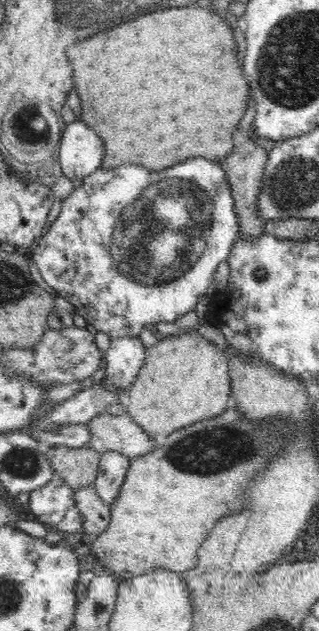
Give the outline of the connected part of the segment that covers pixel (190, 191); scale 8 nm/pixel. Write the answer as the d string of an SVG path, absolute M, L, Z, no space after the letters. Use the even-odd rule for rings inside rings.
M202 157L196 159L186 159L184 163L178 163L170 169L158 171L158 173L148 173L144 167L136 165L122 165L112 169L100 169L94 174L82 180L82 185L78 189L73 189L70 195L63 199L61 211L56 220L45 231L43 236L36 241L32 261L36 263L39 275L46 285L67 299L75 309L75 313L84 317L87 325L94 327L98 333L106 333L113 340L119 337L137 336L145 325L158 323L170 323L180 319L182 315L194 311L198 297L207 295L208 287L214 279L214 273L222 261L226 261L230 255L234 242L239 237L239 221L235 212L235 201L231 192L226 171L218 164L210 163Z

